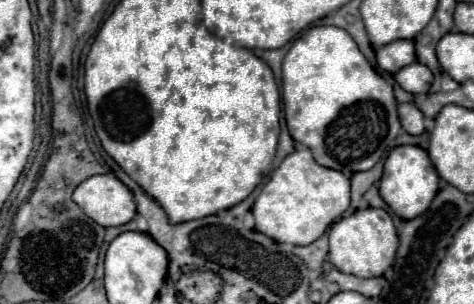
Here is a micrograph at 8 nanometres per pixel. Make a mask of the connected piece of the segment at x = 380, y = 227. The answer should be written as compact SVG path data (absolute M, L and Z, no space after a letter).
M366 208L356 210L354 214L338 220L332 224L330 234L330 252L328 260L344 274L354 274L358 278L374 278L382 276L384 270L394 262L398 250L398 234L392 224L392 218L386 210L380 208Z

